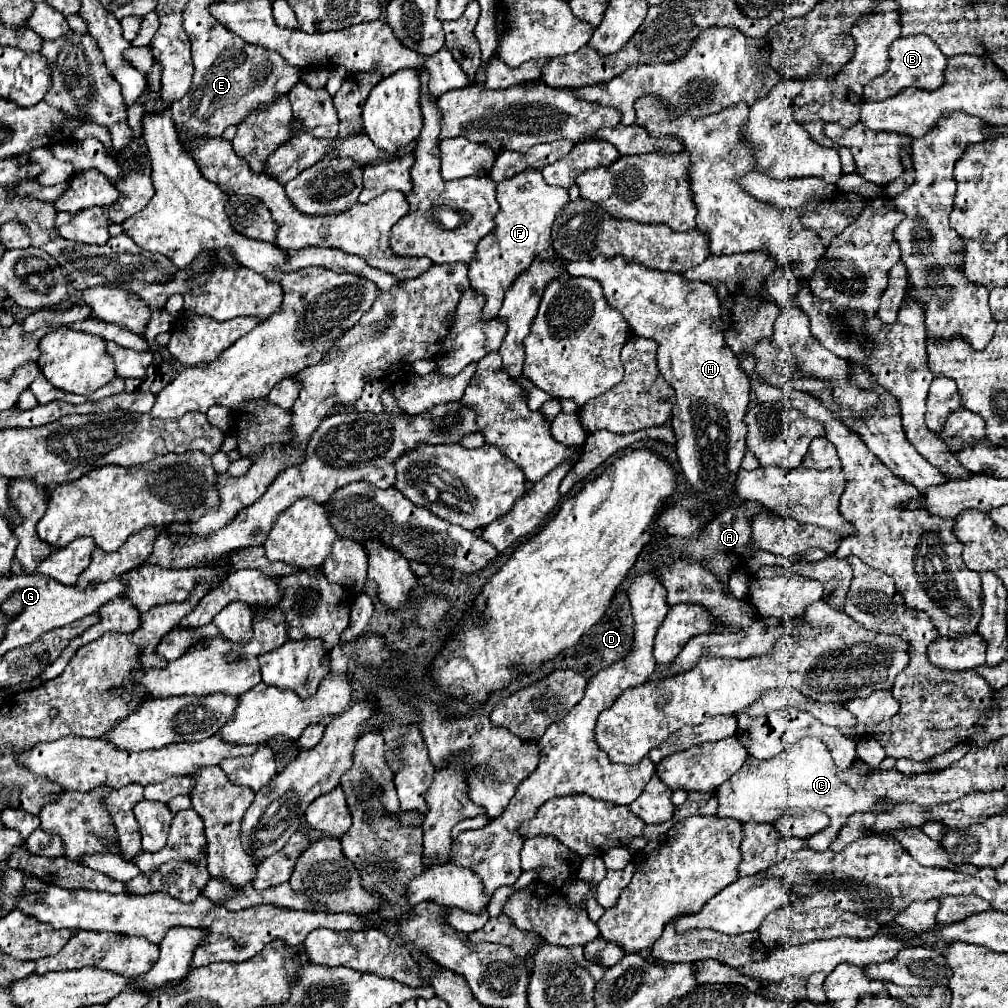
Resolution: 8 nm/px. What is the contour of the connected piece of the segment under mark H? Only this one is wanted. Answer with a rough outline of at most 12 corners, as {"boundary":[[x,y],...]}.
{"boundary":[[620,257],[598,279],[676,391],[682,473],[732,501],[748,377],[724,345],[716,287]]}

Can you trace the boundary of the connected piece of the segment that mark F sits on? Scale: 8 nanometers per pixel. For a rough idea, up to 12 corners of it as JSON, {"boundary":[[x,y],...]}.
{"boundary":[[540,171],[500,181],[496,227],[468,263],[472,289],[498,315],[512,283],[550,249],[570,203]]}

